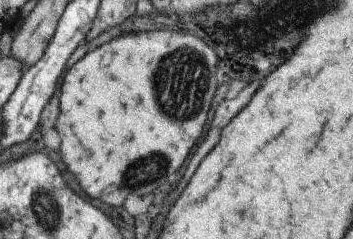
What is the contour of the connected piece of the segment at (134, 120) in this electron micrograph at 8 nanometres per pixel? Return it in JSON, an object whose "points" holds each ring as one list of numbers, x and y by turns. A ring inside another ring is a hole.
{"points":[[148,31,103,42,87,51,62,77,58,119,54,123,60,137,58,155,64,167,78,175,86,193,110,207,122,205,126,195,144,197,176,173,192,145,202,135,200,127,204,127,204,121,208,119,208,107,214,91,216,55,208,49,208,45,188,33]]}

